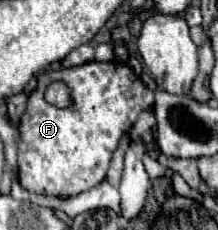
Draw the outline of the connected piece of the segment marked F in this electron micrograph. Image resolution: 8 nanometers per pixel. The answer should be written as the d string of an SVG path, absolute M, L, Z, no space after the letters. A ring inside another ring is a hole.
M120 60L110 62L86 62L82 66L48 70L38 78L38 88L30 94L28 110L20 122L20 142L18 142L18 170L20 170L20 186L34 194L56 196L56 198L72 198L78 196L100 182L104 182L112 152L118 148L118 140L122 134L130 132L138 114L144 110L152 110L154 94L146 84L128 68L128 64ZM62 80L70 86L74 104L72 108L56 108L44 100L44 90L50 82Z

